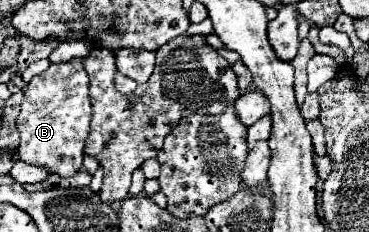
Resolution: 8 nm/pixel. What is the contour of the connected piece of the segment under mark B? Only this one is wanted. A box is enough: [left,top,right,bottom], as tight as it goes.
[16,58,90,178]

